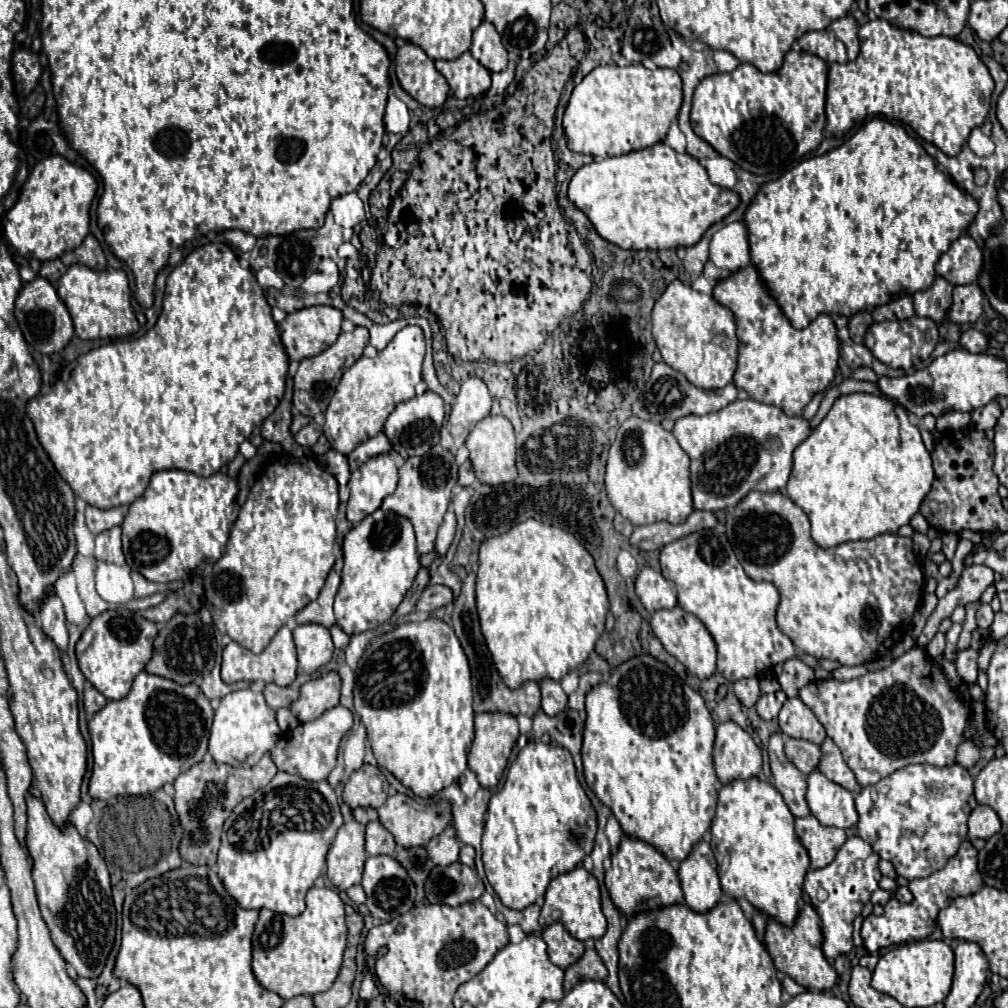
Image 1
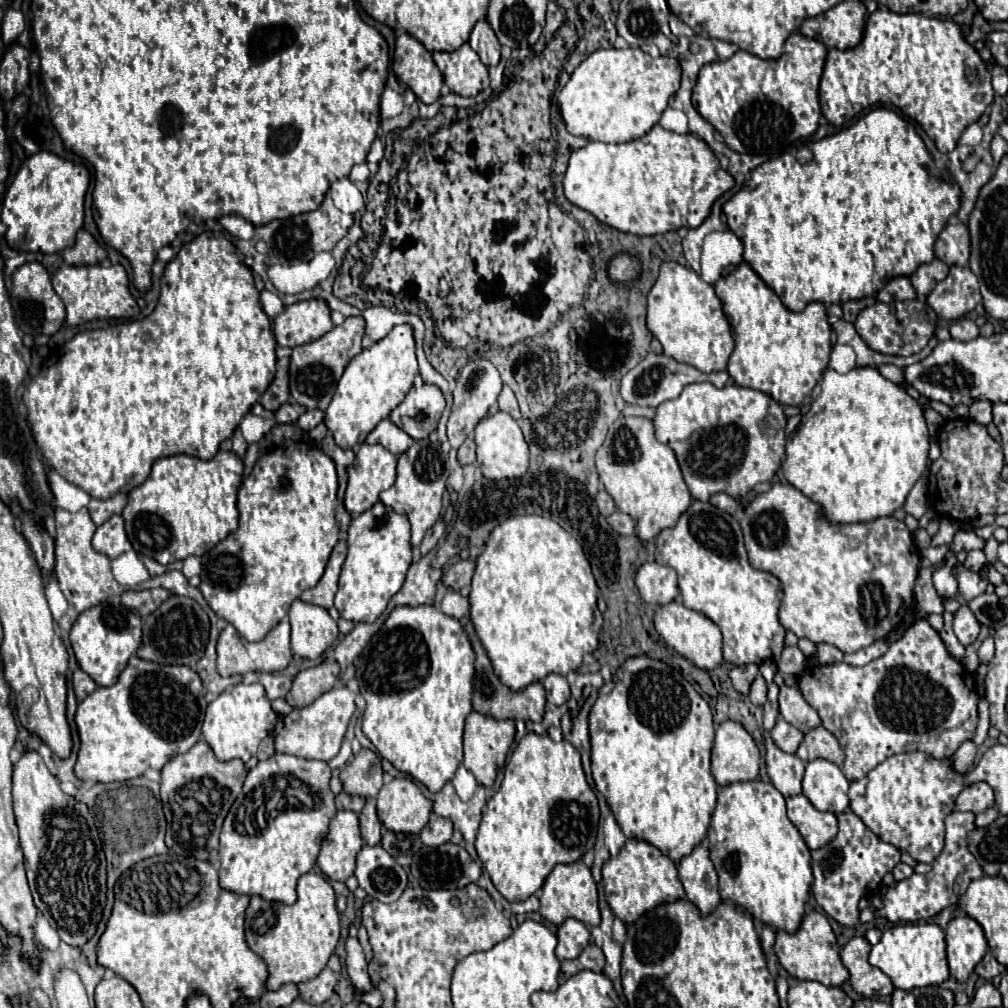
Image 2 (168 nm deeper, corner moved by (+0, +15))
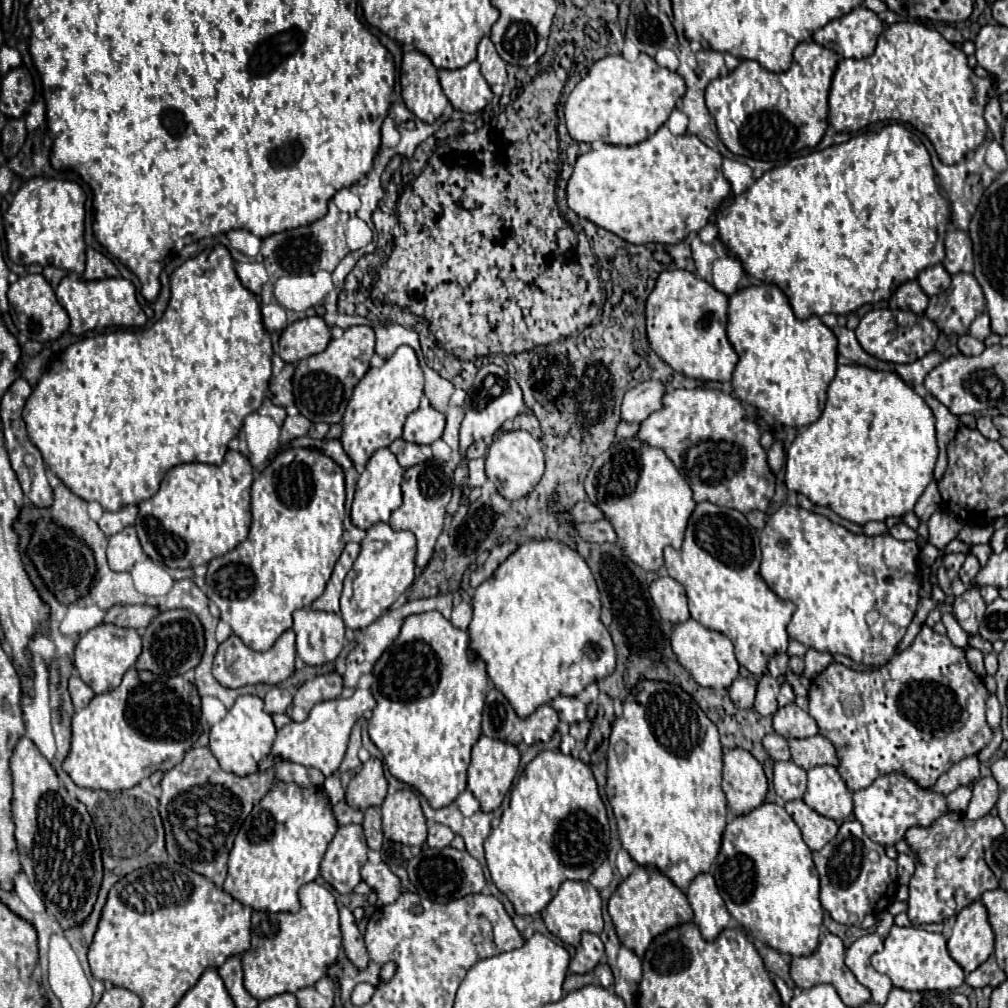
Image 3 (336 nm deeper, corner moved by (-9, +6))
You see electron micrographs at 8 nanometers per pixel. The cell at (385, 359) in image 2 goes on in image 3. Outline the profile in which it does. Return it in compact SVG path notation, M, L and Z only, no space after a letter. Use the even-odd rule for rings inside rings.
M399 346L395 354L381 366L369 368L353 390L341 420L341 444L351 462L363 468L373 452L389 446L403 432L405 418L417 410L423 396L423 372L411 346Z

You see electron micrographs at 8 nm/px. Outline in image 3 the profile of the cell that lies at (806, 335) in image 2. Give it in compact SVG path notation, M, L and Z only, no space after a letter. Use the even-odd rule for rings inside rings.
M757 284L737 290L729 296L729 322L727 338L739 354L739 362L733 372L733 394L745 402L771 414L785 428L801 428L819 418L827 400L827 386L835 378L837 370L837 338L821 322L819 316L797 320L787 296L773 284Z

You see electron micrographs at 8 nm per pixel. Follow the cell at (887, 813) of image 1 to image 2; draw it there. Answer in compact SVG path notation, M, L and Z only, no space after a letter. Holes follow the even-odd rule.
M900 753L882 761L848 789L850 809L882 841L908 851L914 861L932 863L944 847L944 819L964 789L964 777L954 773L948 759L934 761L926 753Z

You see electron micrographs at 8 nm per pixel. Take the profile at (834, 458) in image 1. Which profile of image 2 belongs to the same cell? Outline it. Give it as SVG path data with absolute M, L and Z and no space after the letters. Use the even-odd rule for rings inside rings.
M854 367L848 373L836 373L834 369L826 369L824 377L822 377L822 383L820 383L820 393L812 401L810 411L802 417L796 431L788 437L784 455L786 455L784 463L782 463L784 479L790 485L794 485L798 491L802 491L808 499L820 503L824 507L824 515L826 515L828 521L832 521L832 523L866 523L866 521L874 521L878 517L892 515L896 509L900 509L904 505L912 485L920 479L920 475L926 467L926 461L928 461L928 429L926 429L926 421L924 421L924 411L922 411L922 407L918 405L918 401L914 397L910 397L900 385L884 379L878 369Z

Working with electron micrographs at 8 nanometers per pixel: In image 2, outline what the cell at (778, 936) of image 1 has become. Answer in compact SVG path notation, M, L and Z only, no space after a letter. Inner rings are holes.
M810 911L804 917L798 933L794 933L794 935L788 935L784 931L776 931L774 951L778 955L780 965L788 971L788 975L792 975L796 979L814 979L814 981L820 981L828 987L840 987L850 977L848 969L840 961L840 955L838 955L840 947L836 943L832 927L822 913Z

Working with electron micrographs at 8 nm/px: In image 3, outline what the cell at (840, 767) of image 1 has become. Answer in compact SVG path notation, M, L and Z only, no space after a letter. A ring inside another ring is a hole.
M821 734L803 740L789 740L789 748L791 760L803 770L811 770L821 764L839 766L839 756L833 742Z

